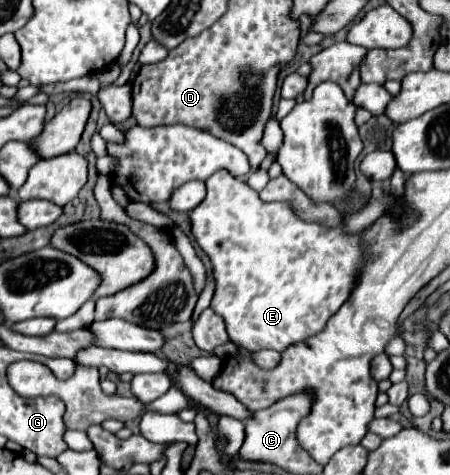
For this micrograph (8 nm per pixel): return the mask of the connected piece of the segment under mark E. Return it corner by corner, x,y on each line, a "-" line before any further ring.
217,171
205,181
205,199
189,211
191,233
197,245
207,253
213,265
215,295
211,307
225,319
227,333
233,343
249,349
275,349
285,351
289,345
299,343
317,331
323,331
325,323
347,301
351,291
359,283
359,275
367,261
367,253
361,247
361,233
347,235
345,219
355,213
355,201
349,209
341,211
341,223
337,227
325,227
319,223
307,223
299,219
289,203
263,203
259,193
245,181
239,181
229,171

